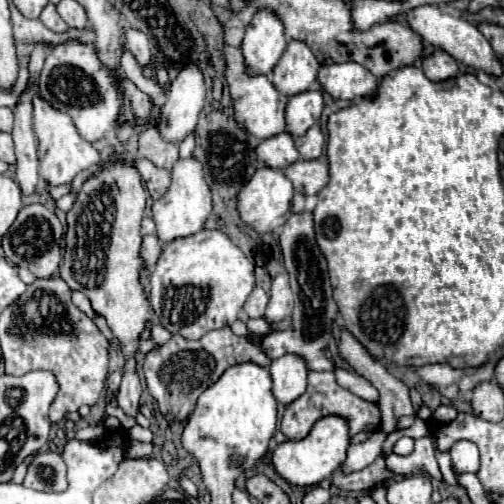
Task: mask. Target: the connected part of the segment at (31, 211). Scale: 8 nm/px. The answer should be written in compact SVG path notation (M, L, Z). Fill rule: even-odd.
M33 203L19 211L15 223L3 235L1 245L3 245L5 257L13 265L29 269L35 277L51 277L57 273L59 261L61 261L61 247L59 247L61 237L63 237L63 227L59 223L57 215L51 213L49 209L45 209L41 203ZM49 223L51 223L51 229L49 229Z

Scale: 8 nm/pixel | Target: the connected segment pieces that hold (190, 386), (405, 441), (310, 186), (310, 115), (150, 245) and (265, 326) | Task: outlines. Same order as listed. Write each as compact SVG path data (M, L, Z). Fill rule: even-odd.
M229 327L209 331L205 337L197 341L189 341L181 335L173 335L165 345L161 345L157 351L149 351L143 363L145 381L149 393L159 403L161 413L169 423L173 421L185 421L189 413L195 409L195 403L199 395L211 387L227 367L253 361L257 365L267 365L269 359L265 357L265 351L261 343L253 343L247 337L237 337L231 333Z
M401 437L397 443L395 443L395 447L393 447L393 451L400 456L407 456L412 453L414 448L414 439L411 437Z
M299 159L285 169L285 175L293 181L295 191L315 195L329 183L329 165L325 159Z
M305 91L291 97L285 109L287 133L293 133L293 137L299 137L319 121L321 113L323 113L321 91Z
M157 235L143 237L143 243L141 243L141 261L143 261L143 267L141 267L141 277L139 277L139 281L141 281L143 287L147 287L149 271L157 263L159 253L161 253L161 241L159 241L159 237Z
M249 319L247 321L247 329L249 329L249 333L255 333L259 337L263 337L263 335L267 335L271 331L269 323L265 319Z

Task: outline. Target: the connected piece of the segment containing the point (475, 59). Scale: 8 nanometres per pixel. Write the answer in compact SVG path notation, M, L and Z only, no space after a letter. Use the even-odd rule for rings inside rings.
M421 5L405 13L409 27L423 37L423 41L431 43L435 49L443 49L449 53L453 59L477 69L477 71L487 71L491 75L501 75L501 63L497 55L493 53L489 41L479 33L479 29L473 23L467 23L463 17L453 17L449 13L443 13L437 5Z

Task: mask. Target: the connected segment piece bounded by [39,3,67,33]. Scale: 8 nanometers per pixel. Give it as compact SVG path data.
M47 3L45 5L45 9L41 11L41 17L39 17L49 29L53 29L53 31L65 31L67 29L67 25L65 25L65 21L61 19L61 15L57 13L57 7L53 5L53 3Z

